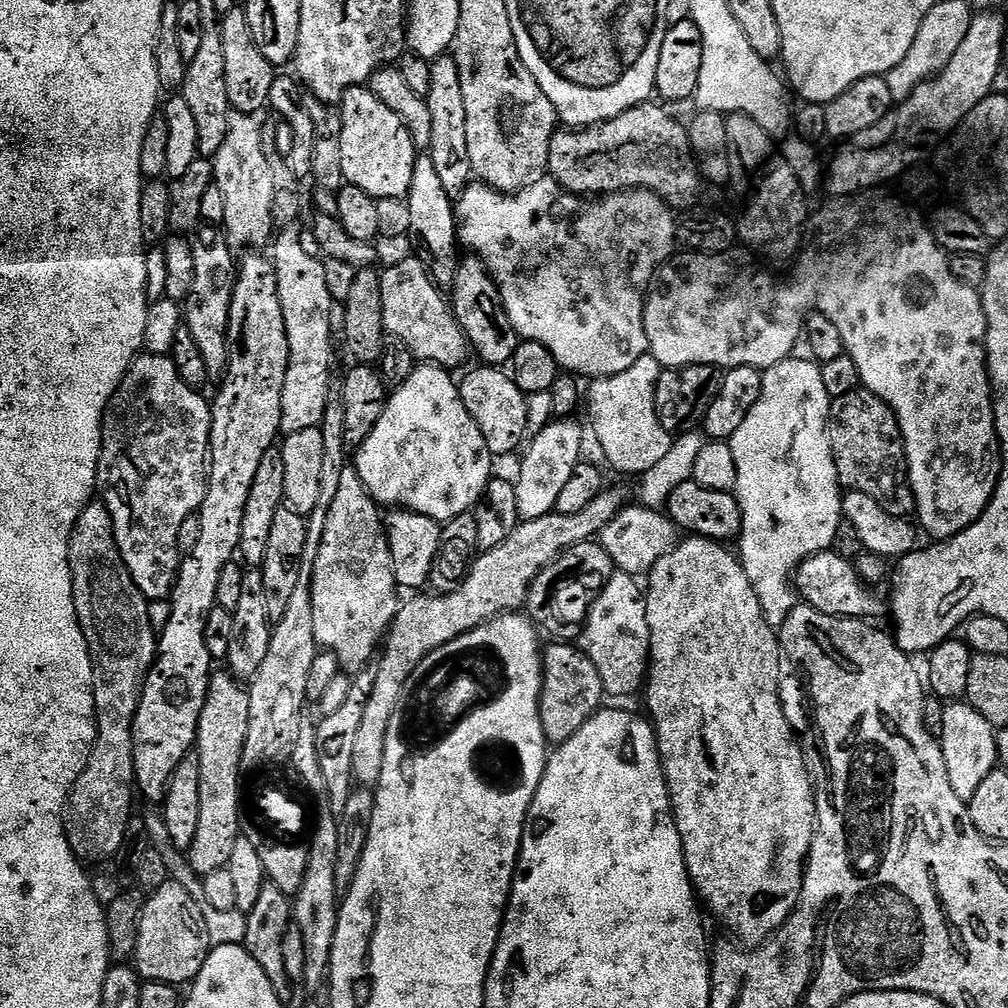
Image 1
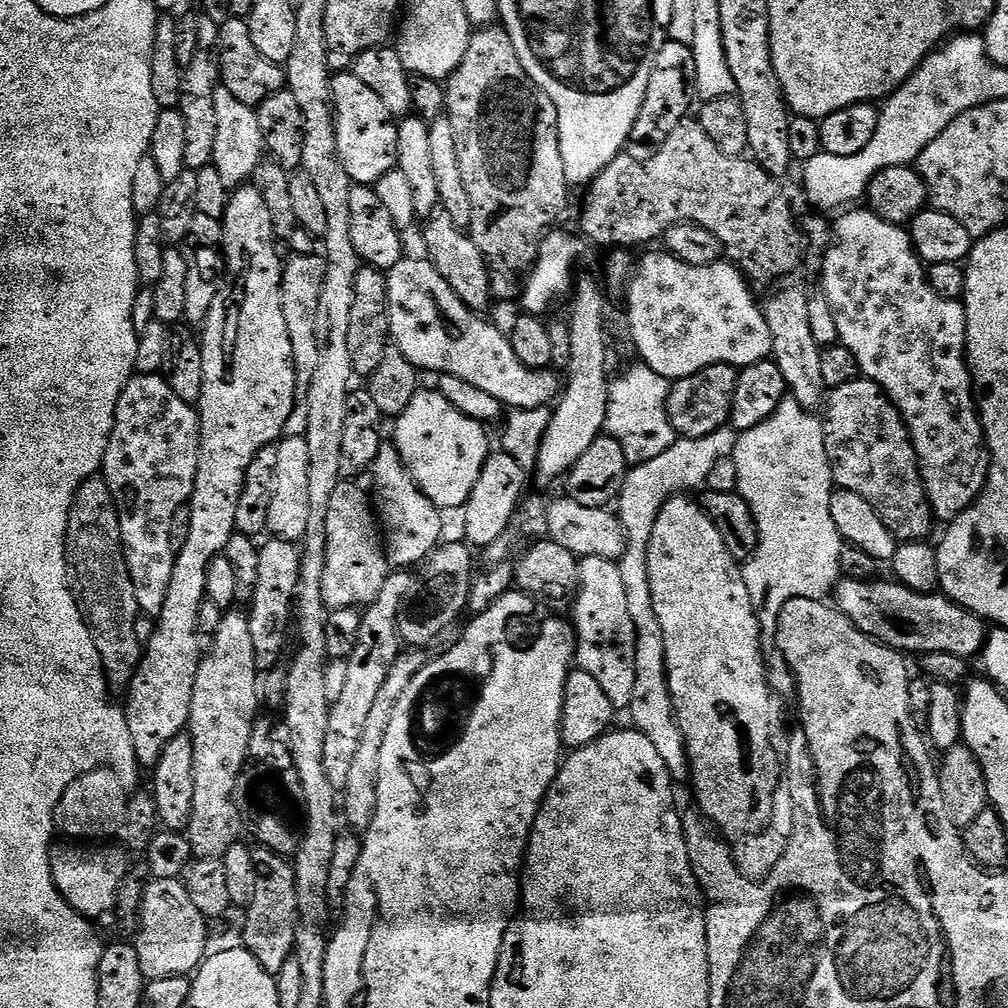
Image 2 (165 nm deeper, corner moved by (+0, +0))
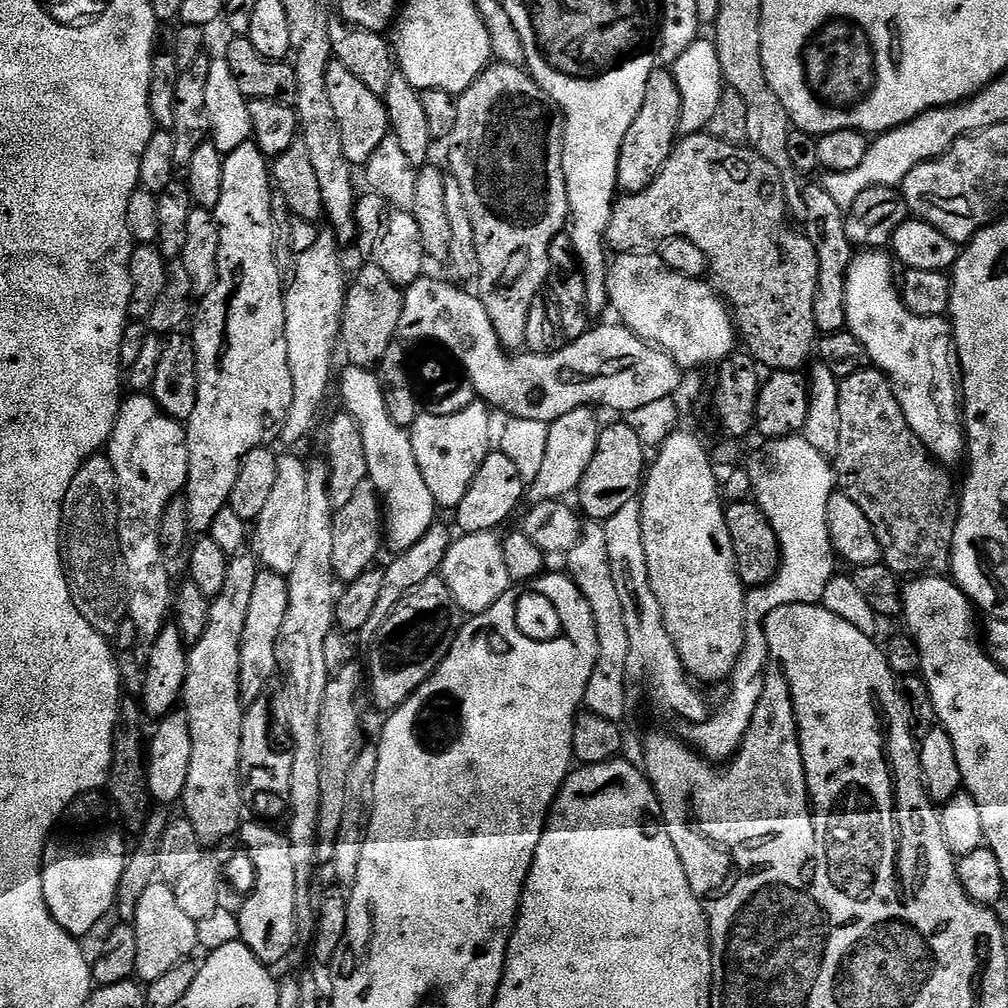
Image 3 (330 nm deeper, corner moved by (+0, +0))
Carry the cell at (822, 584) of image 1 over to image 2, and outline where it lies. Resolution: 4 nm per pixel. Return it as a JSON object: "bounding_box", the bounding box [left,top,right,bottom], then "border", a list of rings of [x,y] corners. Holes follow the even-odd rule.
{"bounding_box":[834,579,989,658],"border":[[[841,579],[834,589],[834,604],[862,634],[901,653],[945,652],[961,658],[979,657],[988,641],[989,625],[983,616],[966,610],[943,594],[915,592],[895,579]]]}

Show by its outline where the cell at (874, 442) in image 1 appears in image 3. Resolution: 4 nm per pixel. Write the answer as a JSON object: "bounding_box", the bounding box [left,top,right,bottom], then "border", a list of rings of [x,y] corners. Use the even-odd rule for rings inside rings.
{"bounding_box":[834,366,960,578],"border":[[[870,366],[840,380],[838,426],[838,450],[834,457],[836,483],[839,491],[858,502],[862,514],[870,518],[870,526],[874,526],[874,534],[878,534],[884,551],[884,565],[901,578],[947,573],[952,563],[954,530],[960,517],[958,488],[952,485],[952,476],[948,473],[951,471],[931,456],[918,434],[910,430],[910,422],[906,422],[906,414],[902,414],[892,384],[879,368]]]}

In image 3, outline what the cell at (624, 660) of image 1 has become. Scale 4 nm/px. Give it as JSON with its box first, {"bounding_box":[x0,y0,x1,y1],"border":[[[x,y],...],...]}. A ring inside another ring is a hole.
{"bounding_box":[566,521,628,721],"border":[[[585,521],[580,535],[577,535],[576,545],[568,549],[566,559],[568,559],[567,575],[571,576],[580,593],[586,598],[598,634],[600,653],[588,679],[583,703],[602,718],[623,721],[623,716],[628,712],[628,631],[622,610],[622,598],[618,598],[618,586],[614,586],[614,574],[610,570],[610,553],[606,550],[606,532],[603,523]]]}

